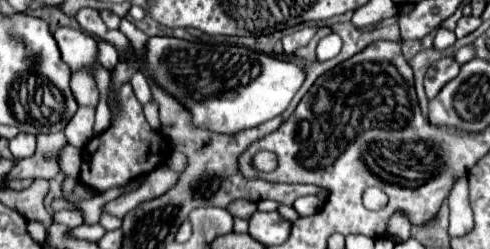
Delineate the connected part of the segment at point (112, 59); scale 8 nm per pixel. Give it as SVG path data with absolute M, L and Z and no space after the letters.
M100 40L98 42L98 53L100 63L109 70L112 70L118 63L118 52L109 43Z

